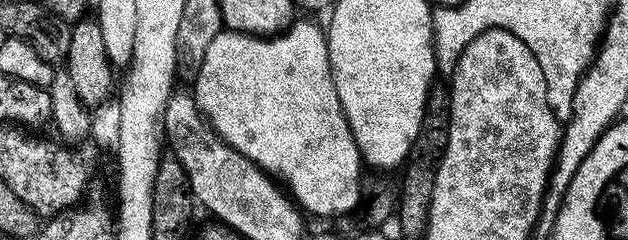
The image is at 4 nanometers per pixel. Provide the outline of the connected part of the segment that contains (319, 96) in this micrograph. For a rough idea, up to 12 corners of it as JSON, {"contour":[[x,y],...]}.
{"contour":[[322,25],[223,30],[191,93],[306,213],[361,203]]}

